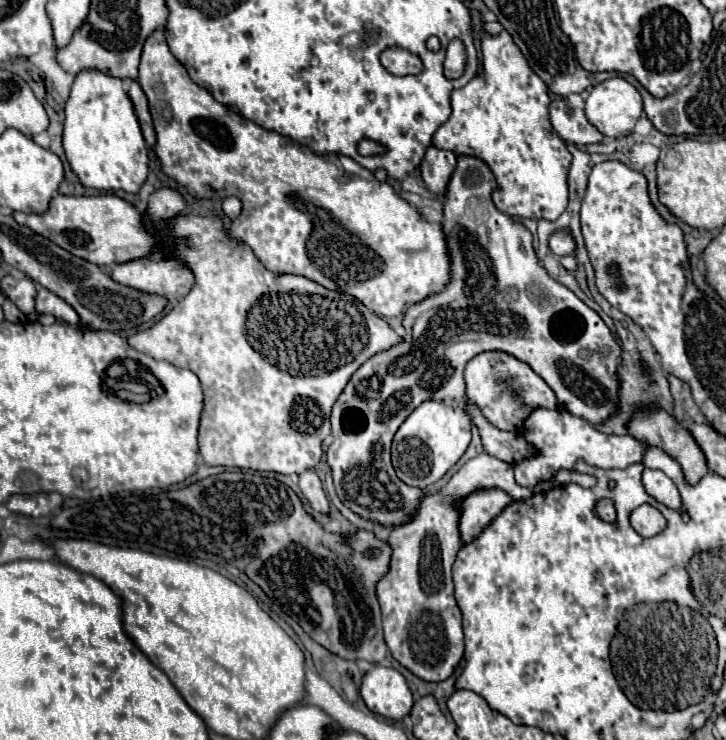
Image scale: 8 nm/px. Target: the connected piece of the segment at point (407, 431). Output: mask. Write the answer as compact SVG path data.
M426 400L422 402L406 420L404 424L398 428L394 442L392 442L392 464L394 470L398 474L398 478L414 488L426 488L434 482L438 482L464 454L464 450L468 448L472 440L472 416L468 414L468 410L462 406L446 406L444 402L436 402L436 400Z

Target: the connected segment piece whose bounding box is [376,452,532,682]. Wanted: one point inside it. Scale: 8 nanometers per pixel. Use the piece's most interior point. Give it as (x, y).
(422, 623)

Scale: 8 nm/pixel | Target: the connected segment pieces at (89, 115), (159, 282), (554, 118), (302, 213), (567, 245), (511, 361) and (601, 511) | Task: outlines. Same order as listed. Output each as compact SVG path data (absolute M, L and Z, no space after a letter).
M84 68L76 74L66 102L64 150L84 186L98 190L140 190L148 176L148 146L134 104L120 78L96 68Z
M162 252L148 256L148 260L116 264L112 270L112 280L148 294L164 296L170 304L186 296L194 284L192 272L176 260L168 260Z
M554 98L548 106L548 116L554 132L572 144L592 144L602 142L602 134L586 118L584 110L570 106L566 98Z
M156 30L148 36L146 44L144 44L144 52L142 52L142 60L140 60L140 76L138 76L138 82L144 90L144 94L148 96L148 102L150 102L150 114L154 118L154 128L156 128L156 146L154 146L154 152L156 156L160 158L160 164L162 164L162 172L178 182L180 186L184 186L188 190L188 194L192 194L194 198L200 199L224 199L226 196L238 196L242 200L242 212L240 216L232 222L230 226L230 234L248 244L254 254L258 256L258 260L272 272L276 274L282 274L282 272L288 272L288 274L302 274L318 284L322 284L324 288L328 290L336 290L336 292L344 292L344 294L350 294L354 298L358 298L366 308L370 308L372 312L376 312L378 316L382 318L390 318L390 316L400 316L404 312L406 306L410 304L416 304L416 302L422 302L424 298L428 296L434 296L438 292L442 292L448 282L450 282L450 266L452 266L452 256L450 256L450 250L448 250L448 242L446 242L446 236L444 236L444 228L442 228L442 222L428 222L422 212L412 206L410 202L406 202L388 182L380 182L374 178L374 174L370 170L366 170L364 166L360 166L358 162L354 162L352 158L348 156L342 156L342 154L316 154L314 150L310 150L308 146L296 142L296 140L290 140L288 136L282 136L278 132L270 132L270 130L264 130L260 128L258 124L250 122L250 120L244 120L236 110L216 102L212 98L212 94L208 94L202 86L194 84L186 72L186 68L174 58L174 54L168 50L168 44L164 40L164 32L162 30Z
M554 234L554 236L550 238L550 250L552 250L554 254L558 254L558 256L562 256L562 254L572 254L572 252L574 252L574 242L572 242L570 236L566 236L566 234Z
M482 352L480 356L472 358L464 370L466 382L466 404L474 404L480 408L484 418L500 430L518 432L522 428L524 418L534 408L556 408L556 396L552 388L536 374L528 364L508 356L504 352Z
M602 500L602 502L596 506L596 512L598 512L598 516L600 516L604 522L610 522L610 524L616 522L616 512L614 512L612 502Z

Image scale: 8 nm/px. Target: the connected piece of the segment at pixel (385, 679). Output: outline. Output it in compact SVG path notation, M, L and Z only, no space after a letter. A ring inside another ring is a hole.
M374 664L362 678L360 696L366 706L390 720L402 720L412 708L412 692L404 676L380 664Z

